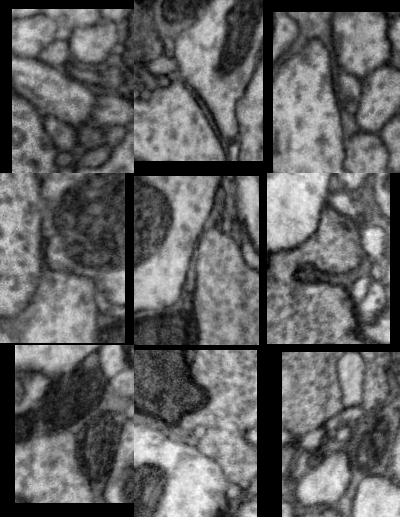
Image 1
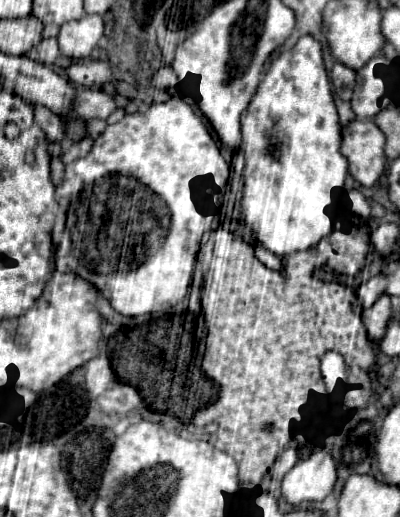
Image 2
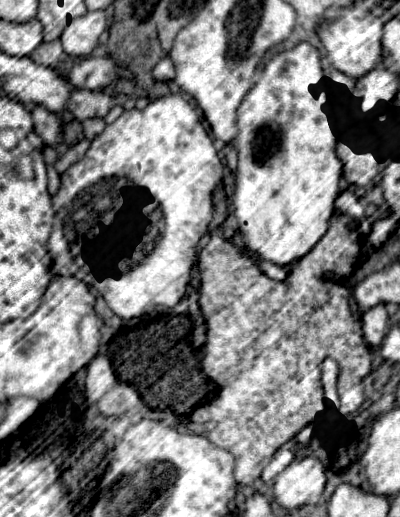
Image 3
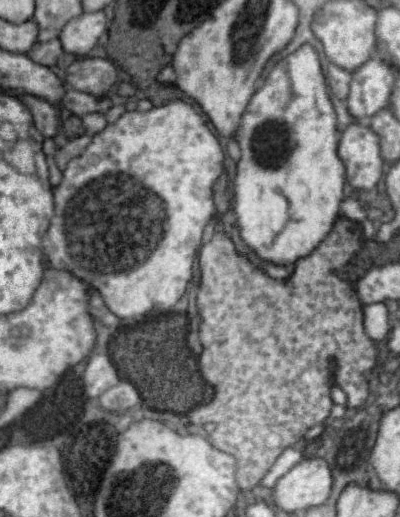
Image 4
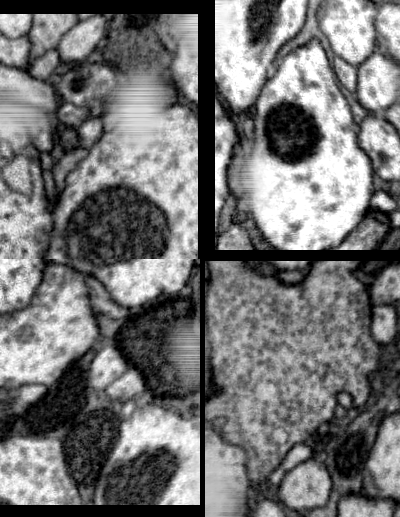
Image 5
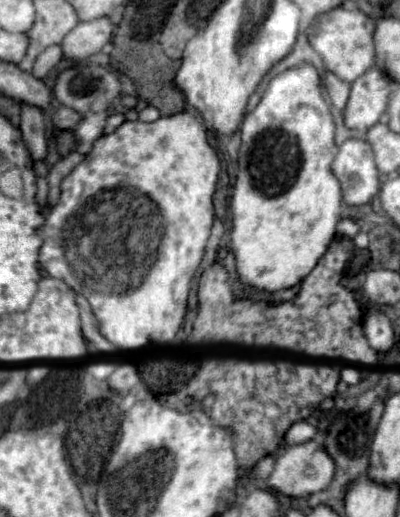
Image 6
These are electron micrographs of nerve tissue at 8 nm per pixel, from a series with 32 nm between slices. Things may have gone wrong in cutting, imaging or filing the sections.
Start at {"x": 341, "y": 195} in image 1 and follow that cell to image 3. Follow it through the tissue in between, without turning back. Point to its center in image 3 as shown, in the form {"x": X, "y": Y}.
{"x": 347, "y": 204}

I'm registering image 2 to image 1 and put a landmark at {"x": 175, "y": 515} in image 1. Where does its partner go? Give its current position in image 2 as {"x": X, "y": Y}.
{"x": 189, "y": 514}

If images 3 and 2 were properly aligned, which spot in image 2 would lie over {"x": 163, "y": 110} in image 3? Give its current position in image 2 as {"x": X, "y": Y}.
{"x": 166, "y": 114}

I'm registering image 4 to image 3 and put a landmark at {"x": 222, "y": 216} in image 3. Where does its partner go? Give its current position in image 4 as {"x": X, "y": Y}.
{"x": 225, "y": 210}

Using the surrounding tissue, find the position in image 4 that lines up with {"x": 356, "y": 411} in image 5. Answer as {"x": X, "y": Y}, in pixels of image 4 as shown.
{"x": 354, "y": 409}

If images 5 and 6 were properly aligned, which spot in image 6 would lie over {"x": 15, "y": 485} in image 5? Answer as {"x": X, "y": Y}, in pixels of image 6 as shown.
{"x": 15, "y": 489}

